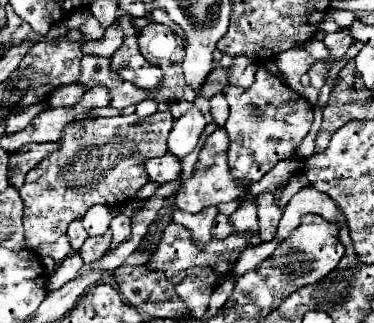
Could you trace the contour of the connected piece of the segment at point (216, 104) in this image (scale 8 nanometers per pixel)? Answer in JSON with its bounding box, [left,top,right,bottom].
[209,92,229,126]

